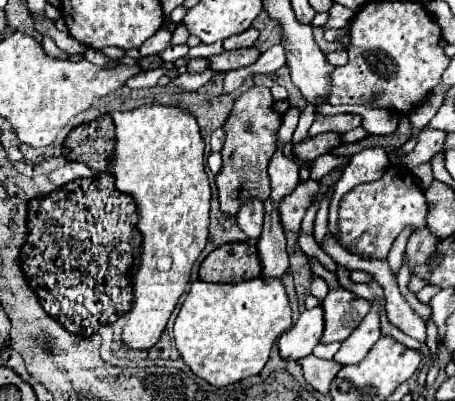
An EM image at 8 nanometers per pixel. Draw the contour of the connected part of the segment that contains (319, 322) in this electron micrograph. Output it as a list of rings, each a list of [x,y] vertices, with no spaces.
[[[323,307],[307,309],[299,315],[299,321],[279,337],[279,351],[283,359],[301,361],[313,351],[323,337]]]

